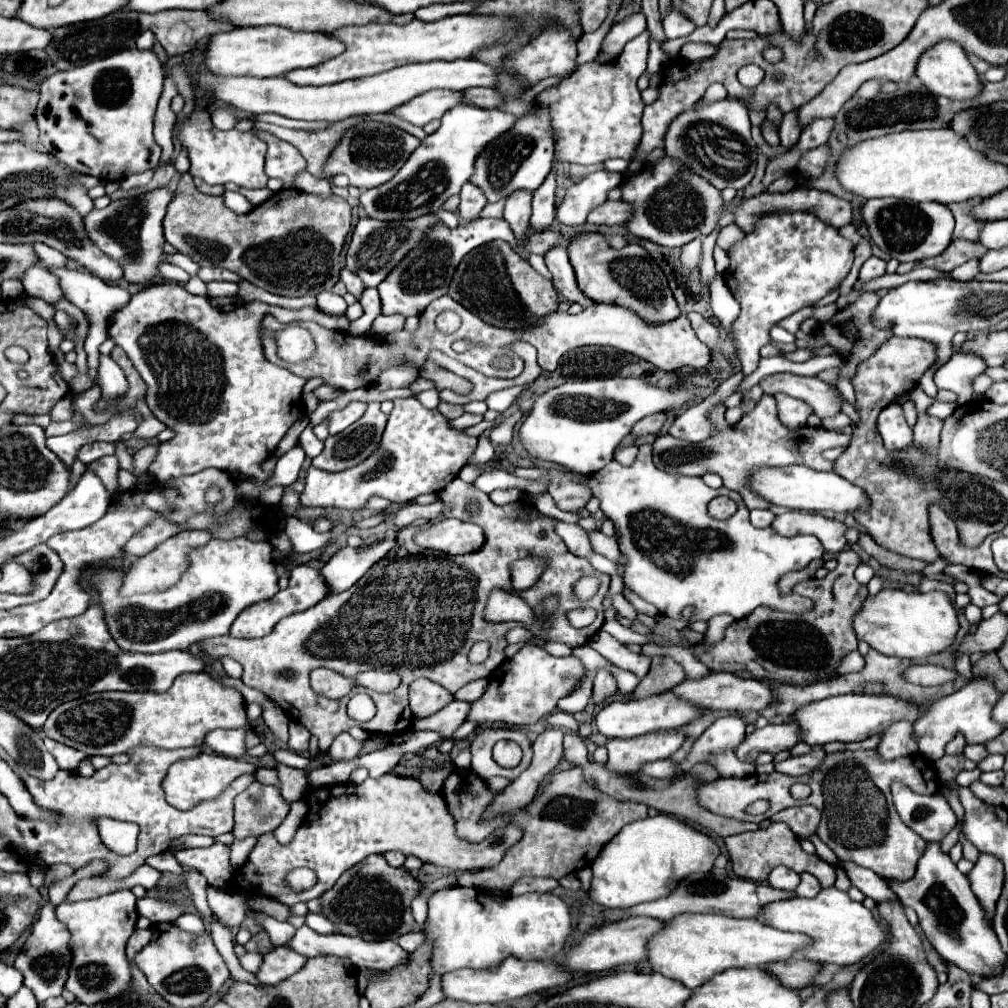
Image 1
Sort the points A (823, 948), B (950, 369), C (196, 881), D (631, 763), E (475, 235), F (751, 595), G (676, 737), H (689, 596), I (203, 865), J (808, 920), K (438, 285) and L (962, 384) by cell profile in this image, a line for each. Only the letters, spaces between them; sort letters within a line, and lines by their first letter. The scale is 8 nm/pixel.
A J
B L
C
D G
E K
F H
I

